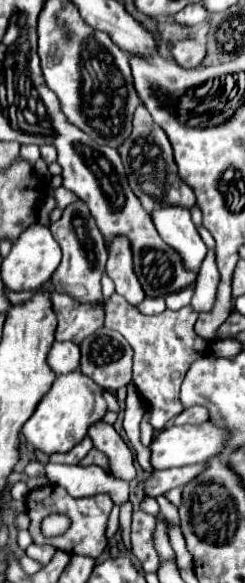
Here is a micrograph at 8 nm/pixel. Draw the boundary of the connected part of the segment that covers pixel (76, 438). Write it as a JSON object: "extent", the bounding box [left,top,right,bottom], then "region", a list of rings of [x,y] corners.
{"extent":[24,372,106,454],"region":[[[70,372],[66,376],[58,376],[52,384],[50,392],[44,396],[44,400],[38,404],[32,418],[24,424],[24,436],[26,440],[44,454],[56,454],[56,452],[68,452],[74,448],[86,434],[88,428],[98,424],[106,414],[106,400],[102,396],[102,388],[84,376],[82,372]]]}

